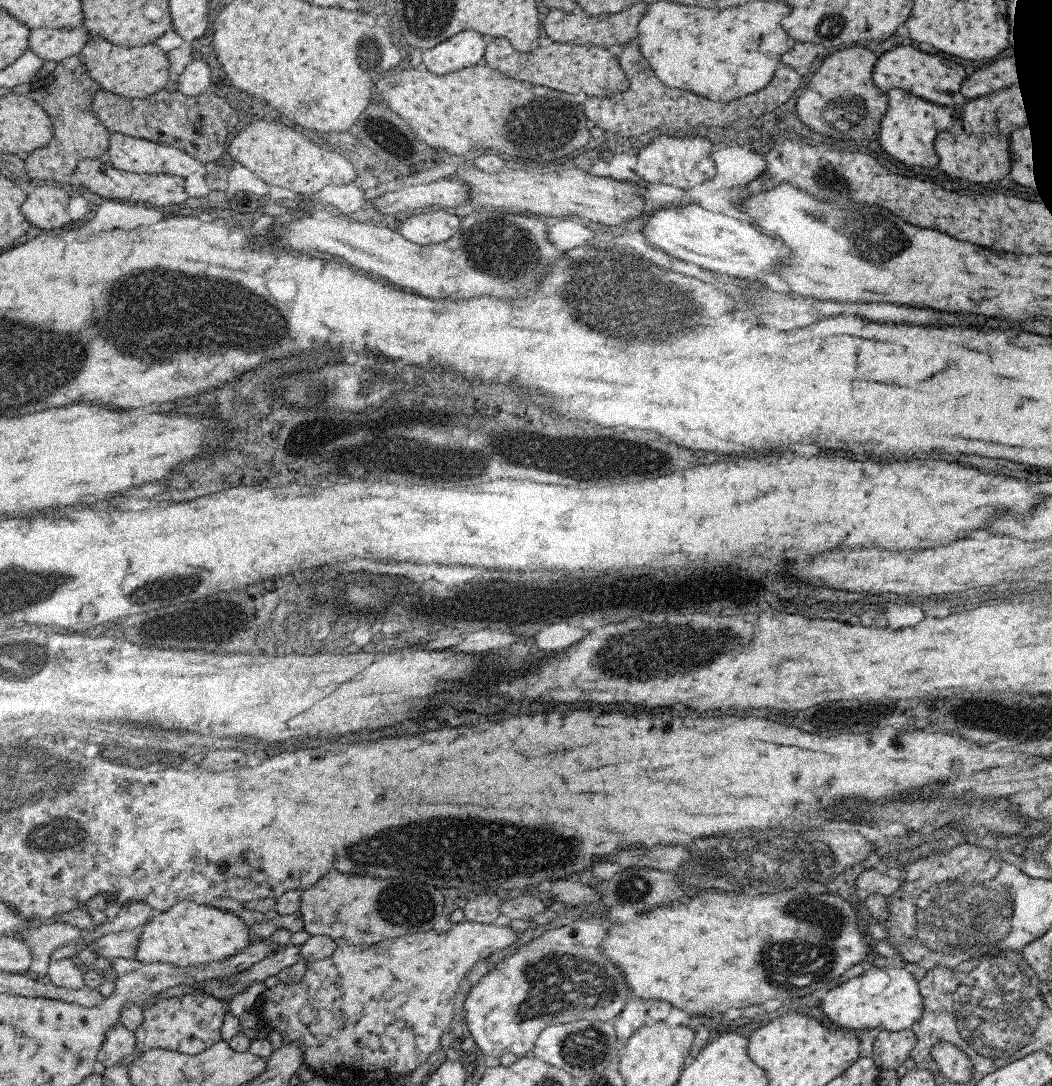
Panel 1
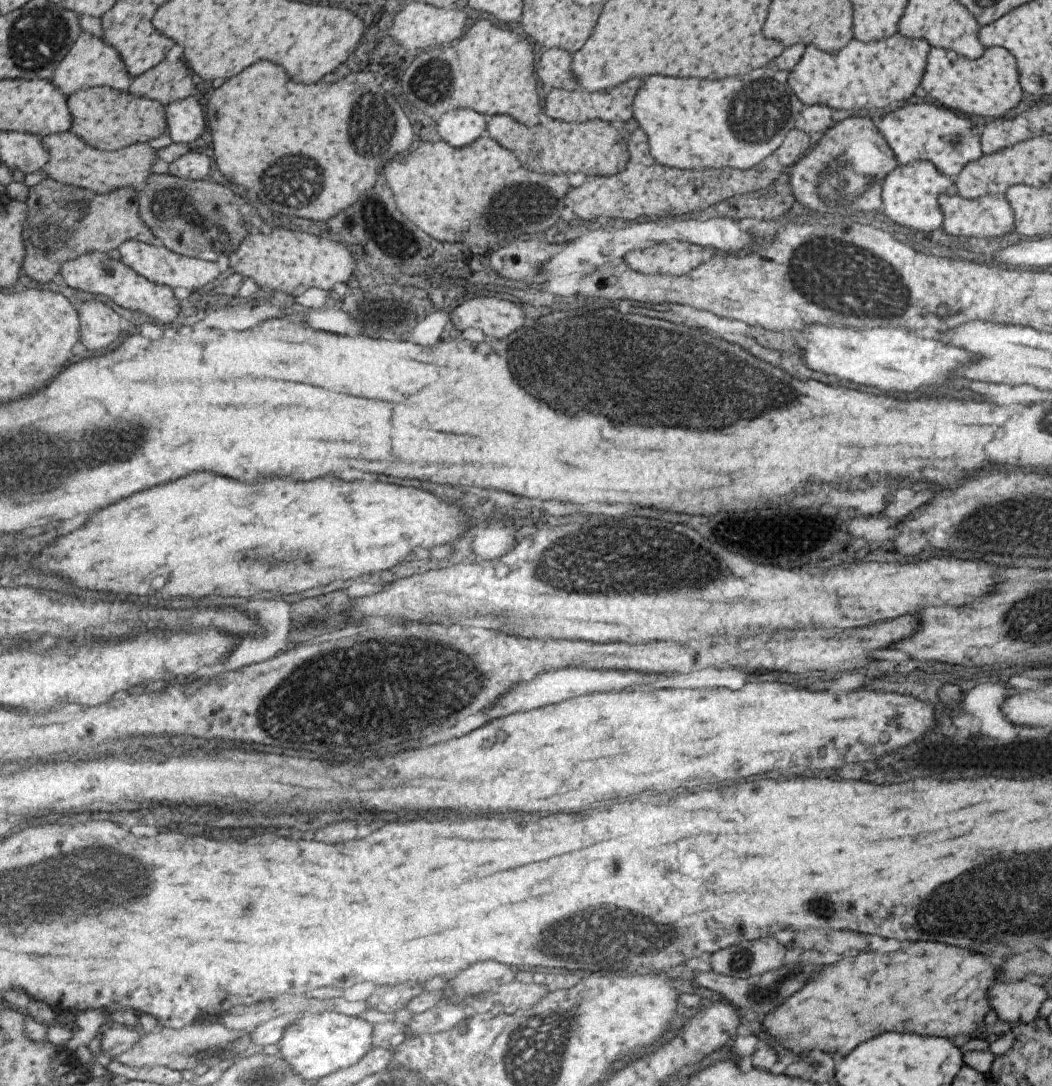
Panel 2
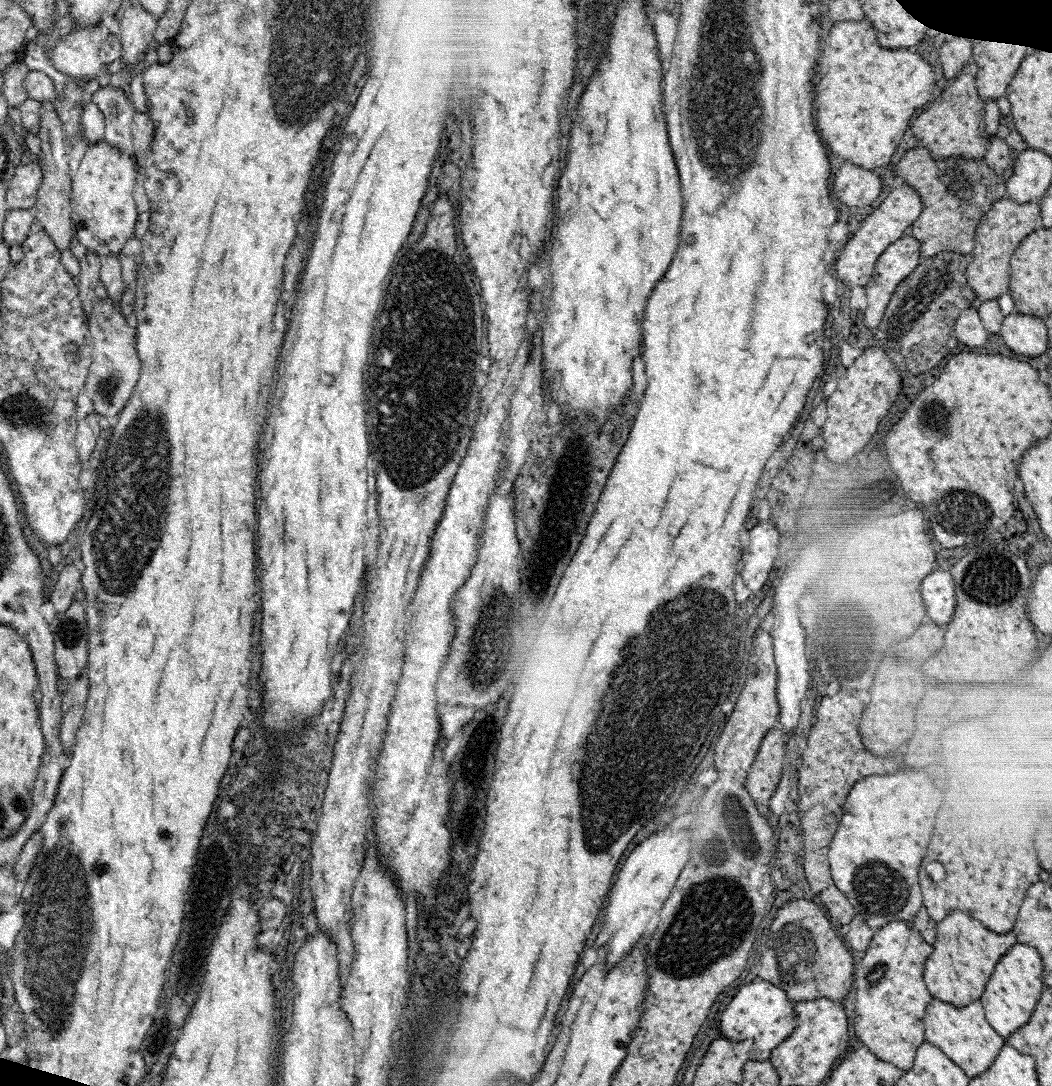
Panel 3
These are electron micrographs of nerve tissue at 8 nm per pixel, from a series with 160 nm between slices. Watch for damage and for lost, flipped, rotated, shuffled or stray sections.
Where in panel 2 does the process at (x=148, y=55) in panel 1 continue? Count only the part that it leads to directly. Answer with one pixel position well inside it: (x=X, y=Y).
(x=74, y=162)

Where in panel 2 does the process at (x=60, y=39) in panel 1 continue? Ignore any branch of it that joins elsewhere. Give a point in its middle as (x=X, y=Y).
(x=26, y=152)

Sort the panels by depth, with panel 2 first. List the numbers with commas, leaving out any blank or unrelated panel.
2, 3, 1

